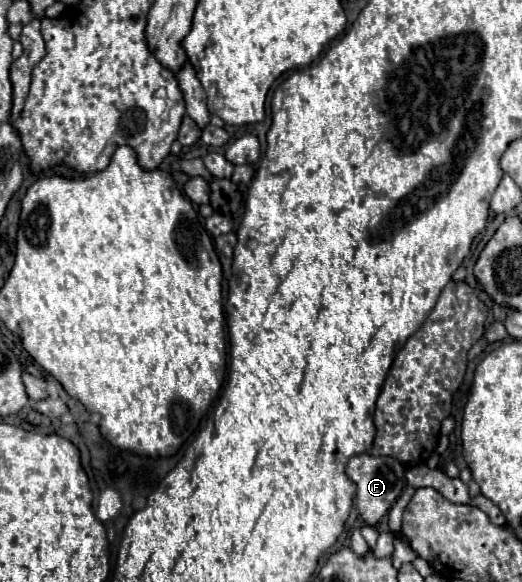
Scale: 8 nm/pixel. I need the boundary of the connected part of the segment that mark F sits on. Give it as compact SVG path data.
M368 453L356 455L346 465L346 475L356 483L356 507L366 525L376 525L396 503L404 489L404 467L390 457L372 457Z

